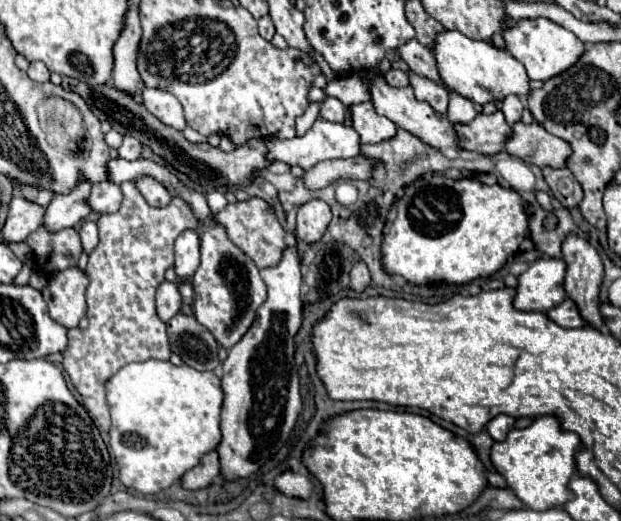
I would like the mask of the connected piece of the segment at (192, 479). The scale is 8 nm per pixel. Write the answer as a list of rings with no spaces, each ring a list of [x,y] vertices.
[[[213,450],[213,452],[209,452],[209,454],[205,454],[195,468],[191,468],[191,470],[187,470],[187,472],[183,474],[181,486],[183,486],[185,490],[207,488],[217,474],[219,474],[219,456],[217,456],[215,450]]]

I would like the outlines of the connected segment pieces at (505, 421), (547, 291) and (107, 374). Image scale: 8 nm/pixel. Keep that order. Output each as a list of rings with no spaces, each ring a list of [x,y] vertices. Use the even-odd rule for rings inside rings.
[[[499,414],[497,418],[493,418],[489,424],[487,424],[487,430],[489,430],[489,434],[493,436],[493,440],[497,440],[497,442],[503,442],[505,440],[505,436],[507,436],[507,432],[515,426],[515,418],[513,416],[507,416],[507,414]]]
[[[539,258],[519,276],[515,308],[547,312],[565,300],[565,262],[561,258]]]
[[[123,182],[123,202],[119,212],[115,214],[103,214],[97,220],[99,226],[99,246],[89,254],[89,264],[87,264],[87,318],[89,318],[89,328],[87,330],[69,330],[67,338],[69,344],[63,352],[63,368],[71,378],[71,384],[79,392],[83,400],[83,408],[89,412],[93,418],[95,426],[101,432],[107,432],[111,426],[109,420],[109,408],[105,402],[105,382],[125,364],[129,362],[141,362],[149,358],[157,360],[169,360],[171,350],[167,342],[167,332],[165,332],[165,322],[159,320],[155,312],[155,290],[165,278],[165,270],[171,268],[173,264],[173,242],[175,238],[185,232],[185,230],[197,230],[199,220],[195,218],[193,210],[187,206],[187,202],[179,196],[173,196],[171,202],[163,208],[153,208],[145,202],[141,192],[133,182]]]

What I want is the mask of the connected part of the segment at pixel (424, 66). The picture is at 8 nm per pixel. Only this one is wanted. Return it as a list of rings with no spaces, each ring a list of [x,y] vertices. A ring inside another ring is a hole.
[[[411,40],[411,42],[405,42],[403,46],[399,46],[397,52],[401,54],[401,58],[407,62],[407,66],[409,66],[417,76],[429,78],[429,80],[437,82],[439,86],[447,88],[445,82],[443,82],[441,76],[439,76],[437,62],[435,62],[435,56],[433,56],[431,50],[423,48],[417,40]]]

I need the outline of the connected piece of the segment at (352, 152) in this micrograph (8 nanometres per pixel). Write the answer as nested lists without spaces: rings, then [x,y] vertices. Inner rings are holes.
[[[317,118],[313,128],[309,128],[309,132],[303,138],[293,138],[293,140],[269,138],[265,142],[267,142],[267,148],[269,148],[267,158],[281,160],[281,162],[287,162],[291,166],[301,166],[303,170],[311,170],[317,162],[323,162],[323,160],[353,158],[353,156],[361,154],[361,140],[359,140],[359,134],[353,128],[349,128],[345,124],[325,122],[323,118]]]

